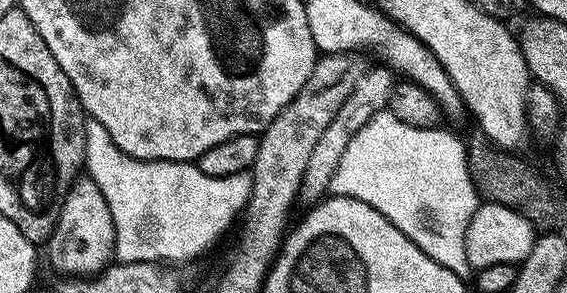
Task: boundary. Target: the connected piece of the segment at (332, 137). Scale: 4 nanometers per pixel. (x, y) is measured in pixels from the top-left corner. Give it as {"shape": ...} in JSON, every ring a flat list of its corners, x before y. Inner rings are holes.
{"shape":[[388,67,366,68,365,74,355,83,351,95,347,95,347,101,331,119,329,129,323,131,323,139,315,143,315,148,311,151,311,159,307,159,307,171,301,180,301,190,299,197,302,202,306,201,306,206,312,207,322,200,330,192,332,176,335,175,336,168,339,167,343,153,347,150,347,145,351,143,357,132,368,123,377,112,387,109,391,91,395,84,395,74]]}

